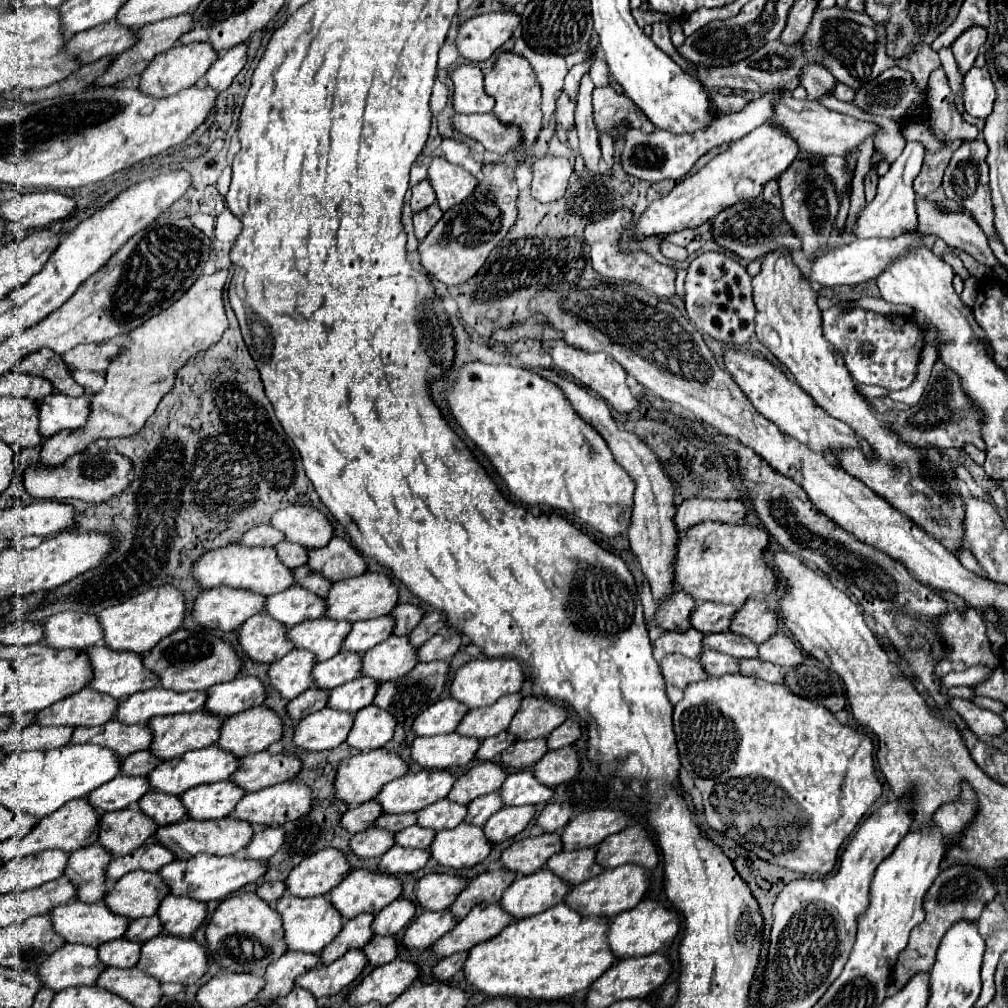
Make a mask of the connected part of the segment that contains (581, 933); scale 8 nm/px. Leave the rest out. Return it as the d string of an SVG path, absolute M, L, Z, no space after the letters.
M567 904L515 920L499 936L471 948L463 966L465 978L475 990L493 998L535 998L547 1002L569 998L579 990L587 990L617 962L607 942L609 922L605 916L581 916Z

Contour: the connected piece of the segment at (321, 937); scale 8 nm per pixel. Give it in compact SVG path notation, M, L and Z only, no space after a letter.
M285 894L277 904L277 912L283 916L283 928L285 928L285 940L289 950L299 952L321 952L343 928L343 916L339 910L331 904L327 896L317 898L297 898Z

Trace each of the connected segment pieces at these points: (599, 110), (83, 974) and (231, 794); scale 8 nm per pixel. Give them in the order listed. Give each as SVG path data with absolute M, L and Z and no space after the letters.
M611 86L593 90L593 116L597 130L609 132L611 136L621 136L627 128L639 128L643 132L655 130L629 96L615 92Z
M65 944L59 952L47 958L47 964L39 968L39 976L47 988L59 992L71 986L95 984L105 968L107 966L97 956L97 948Z
M227 780L227 782L195 786L179 798L189 812L189 818L215 820L215 818L229 816L235 810L235 804L243 796L245 796L245 790L235 782Z

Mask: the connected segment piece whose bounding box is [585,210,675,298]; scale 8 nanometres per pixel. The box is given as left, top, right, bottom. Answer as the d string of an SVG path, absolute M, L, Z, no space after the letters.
M623 210L623 212L611 212L605 218L593 222L587 226L585 230L585 238L591 246L591 260L593 260L593 268L595 272L599 272L601 276L607 278L615 278L615 280L627 280L627 282L637 282L641 288L649 290L651 294L659 296L659 298L671 298L675 295L675 268L663 266L659 262L655 262L647 252L637 250L631 254L625 252L617 252L617 238L619 232L625 230L625 226L629 226L633 220L631 212Z

